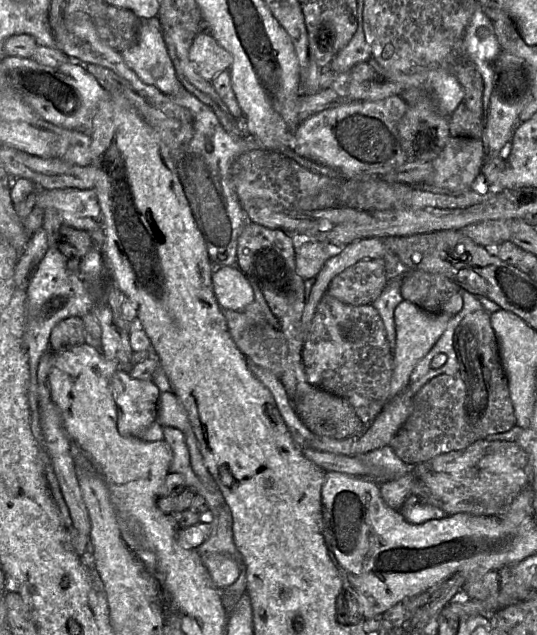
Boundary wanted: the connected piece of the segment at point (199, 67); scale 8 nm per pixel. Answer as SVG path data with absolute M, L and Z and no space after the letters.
M208 30L200 31L194 37L189 60L195 72L208 82L218 74L230 71L232 55L224 49Z

